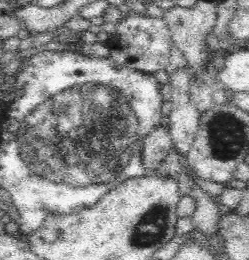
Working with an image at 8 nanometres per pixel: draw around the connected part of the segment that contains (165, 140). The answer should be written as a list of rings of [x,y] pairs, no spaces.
[[[155,127],[145,138],[142,165],[147,173],[153,174],[159,168],[162,160],[174,150],[173,139],[168,127]]]

